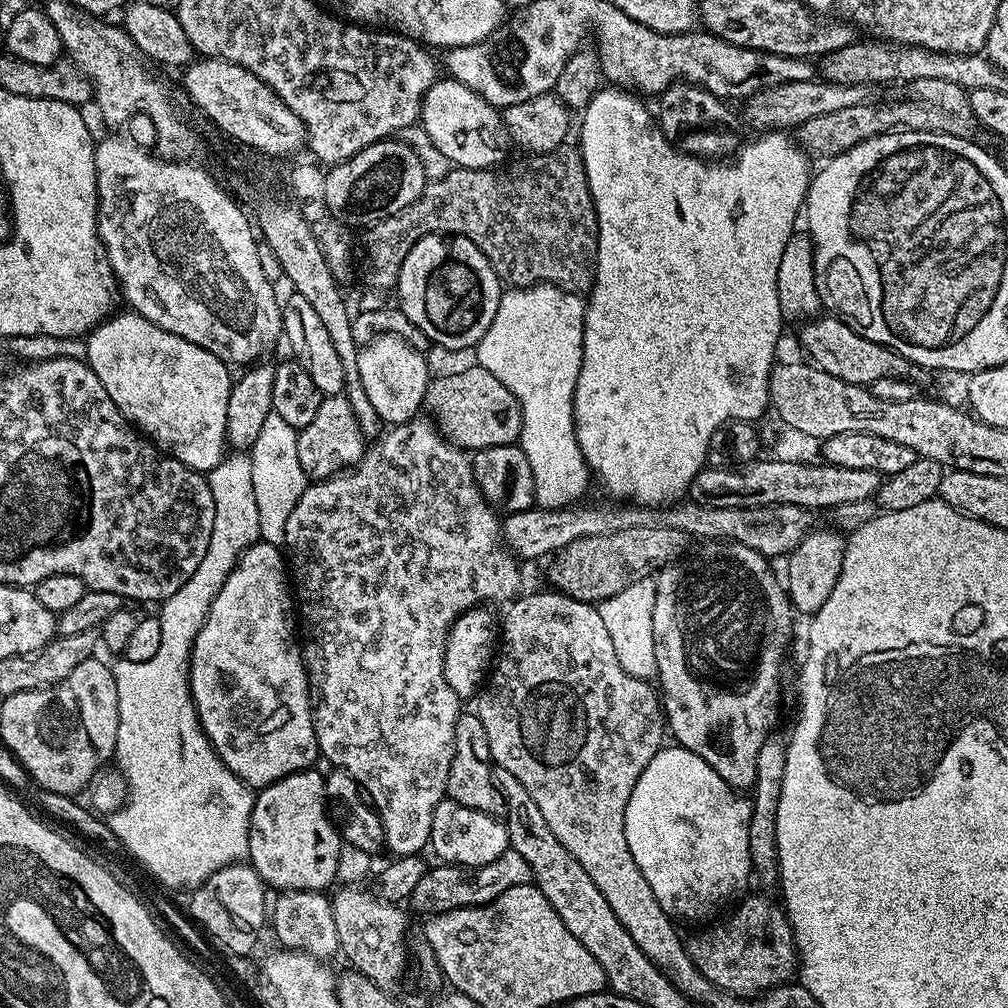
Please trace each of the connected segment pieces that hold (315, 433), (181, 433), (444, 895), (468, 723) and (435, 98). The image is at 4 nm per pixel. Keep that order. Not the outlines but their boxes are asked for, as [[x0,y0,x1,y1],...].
[[298,394,366,481],[86,311,234,472],[410,846,533,914],[446,711,507,817],[419,78,510,168]]

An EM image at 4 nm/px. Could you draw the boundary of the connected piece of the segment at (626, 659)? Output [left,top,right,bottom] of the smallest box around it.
[598,578,656,681]

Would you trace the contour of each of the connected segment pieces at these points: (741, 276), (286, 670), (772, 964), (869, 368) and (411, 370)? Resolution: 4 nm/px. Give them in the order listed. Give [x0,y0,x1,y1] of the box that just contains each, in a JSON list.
[[573,86,810,506],[188,542,320,790],[686,896,798,998],[800,314,914,386],[358,334,430,425]]

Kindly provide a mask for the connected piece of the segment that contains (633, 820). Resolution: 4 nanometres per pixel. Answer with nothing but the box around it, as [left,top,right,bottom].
[624,746,753,921]

